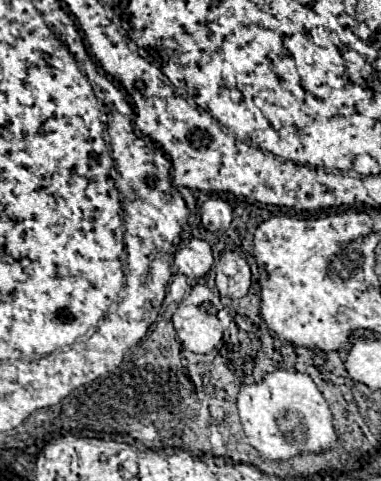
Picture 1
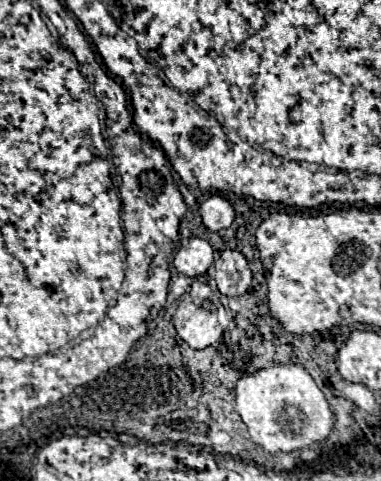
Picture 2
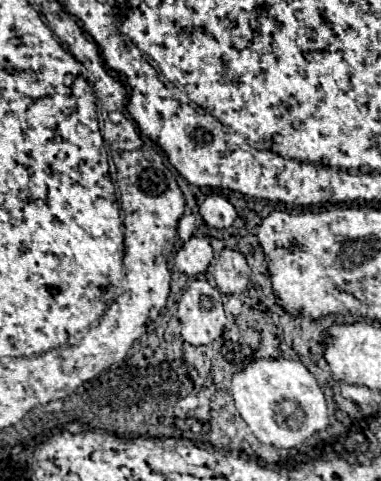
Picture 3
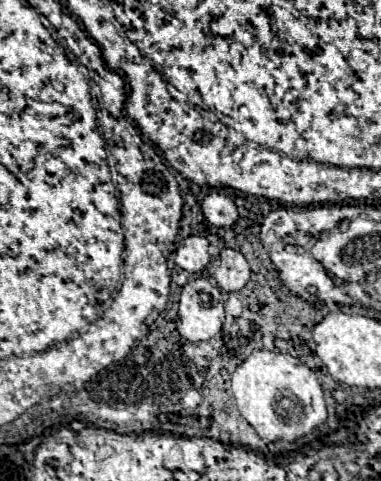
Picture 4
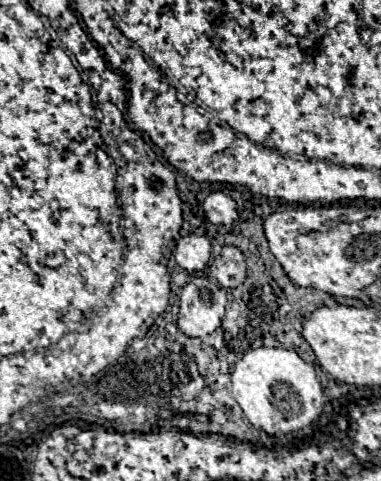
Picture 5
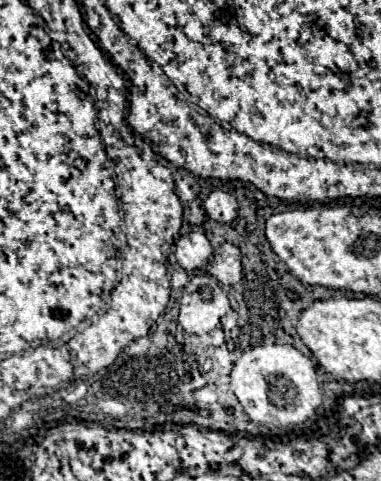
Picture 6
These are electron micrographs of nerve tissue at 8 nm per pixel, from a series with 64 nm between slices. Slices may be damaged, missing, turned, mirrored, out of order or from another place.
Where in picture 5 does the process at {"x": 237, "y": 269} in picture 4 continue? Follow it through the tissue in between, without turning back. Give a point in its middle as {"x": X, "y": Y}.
{"x": 229, "y": 268}

